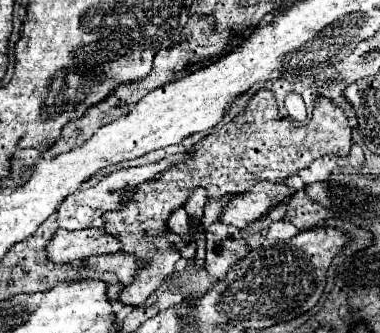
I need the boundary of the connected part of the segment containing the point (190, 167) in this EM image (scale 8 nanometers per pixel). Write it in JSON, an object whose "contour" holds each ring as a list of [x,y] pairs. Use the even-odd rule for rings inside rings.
{"contour":[[[259,90],[241,116],[225,124],[217,134],[209,134],[193,148],[195,156],[191,156],[191,160],[185,160],[183,164],[177,164],[175,168],[163,172],[163,176],[141,184],[131,194],[129,202],[121,204],[119,210],[105,214],[103,230],[111,232],[111,236],[115,236],[123,244],[121,252],[133,252],[139,260],[149,258],[149,264],[139,270],[137,278],[121,292],[123,304],[143,304],[157,290],[157,286],[175,270],[181,254],[161,250],[155,242],[159,242],[157,236],[167,232],[167,220],[173,210],[185,206],[187,198],[193,194],[195,188],[205,188],[207,200],[221,200],[223,196],[245,194],[247,188],[251,188],[259,180],[285,180],[287,176],[307,168],[319,156],[347,156],[351,148],[351,128],[343,108],[335,106],[325,96],[319,96],[315,100],[313,118],[307,122],[307,128],[295,128],[287,118],[279,114],[273,92]]]}

